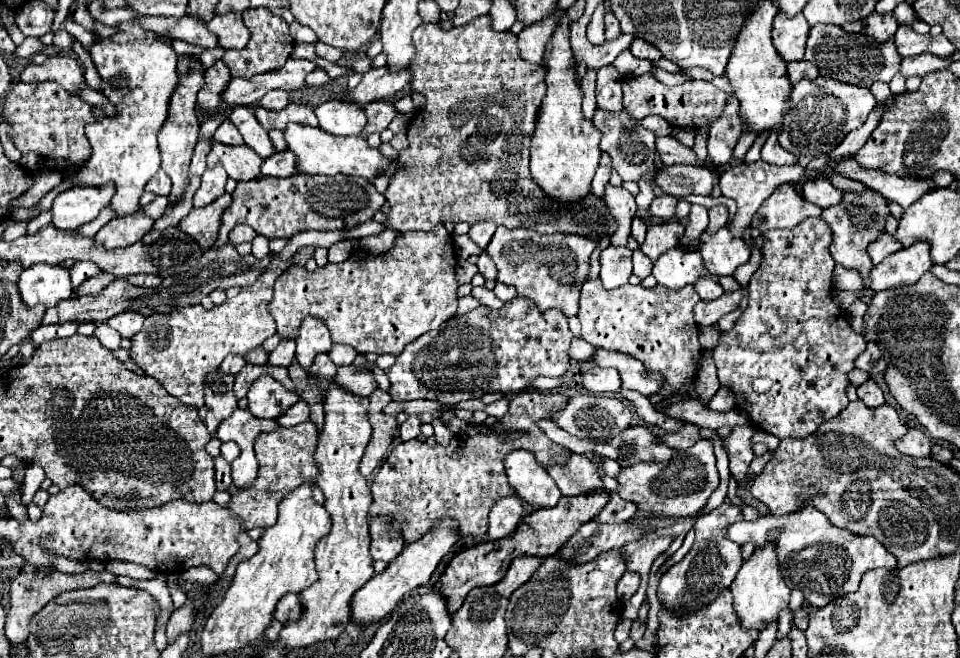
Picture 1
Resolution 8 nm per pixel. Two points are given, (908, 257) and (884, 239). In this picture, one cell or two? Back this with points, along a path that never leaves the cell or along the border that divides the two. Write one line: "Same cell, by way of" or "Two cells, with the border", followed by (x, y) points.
Two cells, with the border (874, 265), (880, 264), (885, 258), (887, 258), (887, 256), (890, 256), (891, 254), (894, 254), (895, 252), (902, 250), (902, 247)

